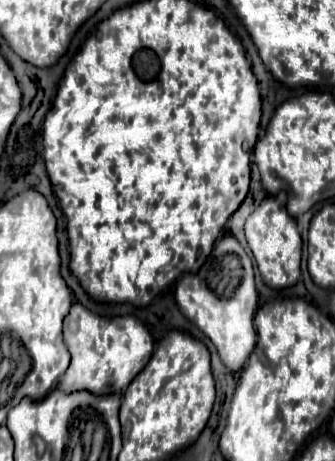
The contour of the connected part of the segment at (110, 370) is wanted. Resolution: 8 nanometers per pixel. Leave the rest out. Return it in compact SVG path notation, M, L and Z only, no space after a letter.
M75 302L63 324L65 344L71 352L71 364L61 378L61 386L71 392L85 388L93 394L111 394L123 392L129 386L129 380L141 372L149 362L149 356L155 350L155 341L149 330L133 316L115 316L103 318L83 304Z

